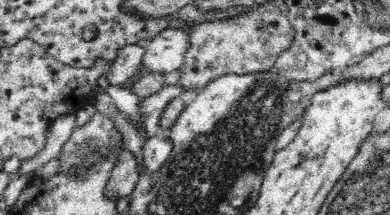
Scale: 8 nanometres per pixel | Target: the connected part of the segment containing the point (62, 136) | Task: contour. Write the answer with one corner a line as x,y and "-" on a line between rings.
75,113
60,115
51,127
48,138
42,151
39,151
33,158
27,159
19,168
19,176
34,172
43,164
47,164
51,158
56,158
61,148
72,135
75,124

